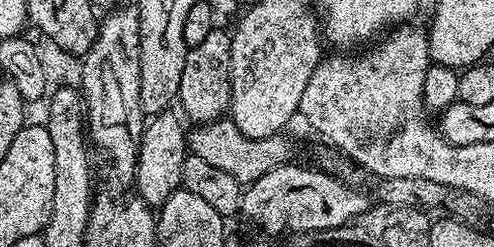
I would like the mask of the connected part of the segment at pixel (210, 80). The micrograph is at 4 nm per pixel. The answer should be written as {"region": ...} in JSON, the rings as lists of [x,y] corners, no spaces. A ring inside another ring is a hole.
{"region":[[[214,29],[206,34],[201,45],[190,48],[185,57],[185,69],[181,69],[181,89],[177,100],[182,114],[192,124],[206,125],[224,118],[231,109],[231,70],[233,57],[231,56],[231,31]]]}

